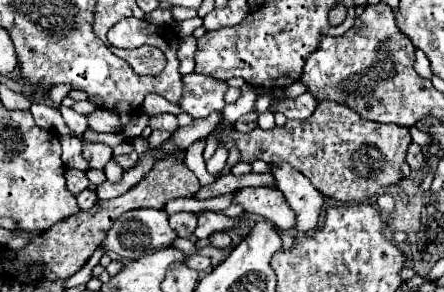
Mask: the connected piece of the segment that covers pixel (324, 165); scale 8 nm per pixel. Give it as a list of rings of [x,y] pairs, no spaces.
[[[320,101],[316,111],[304,121],[290,119],[284,127],[274,127],[270,131],[256,127],[248,133],[240,133],[232,129],[218,135],[218,141],[218,147],[224,147],[226,151],[236,147],[242,163],[254,163],[256,159],[262,159],[268,165],[288,161],[294,169],[304,173],[318,191],[342,203],[368,201],[398,183],[402,177],[400,165],[412,143],[406,127],[362,119],[354,115],[350,107],[340,107],[330,101]]]

